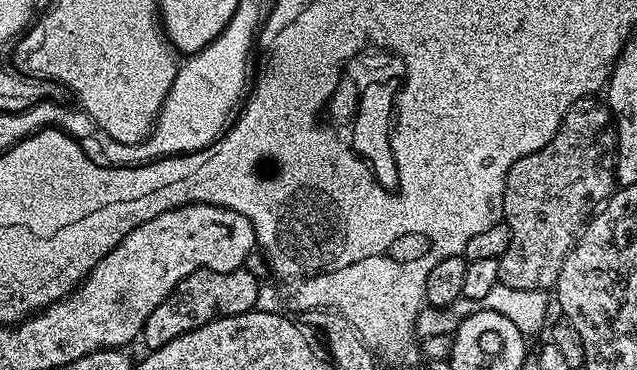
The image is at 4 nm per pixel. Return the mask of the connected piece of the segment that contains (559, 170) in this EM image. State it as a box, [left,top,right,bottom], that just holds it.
[499,95,617,291]

